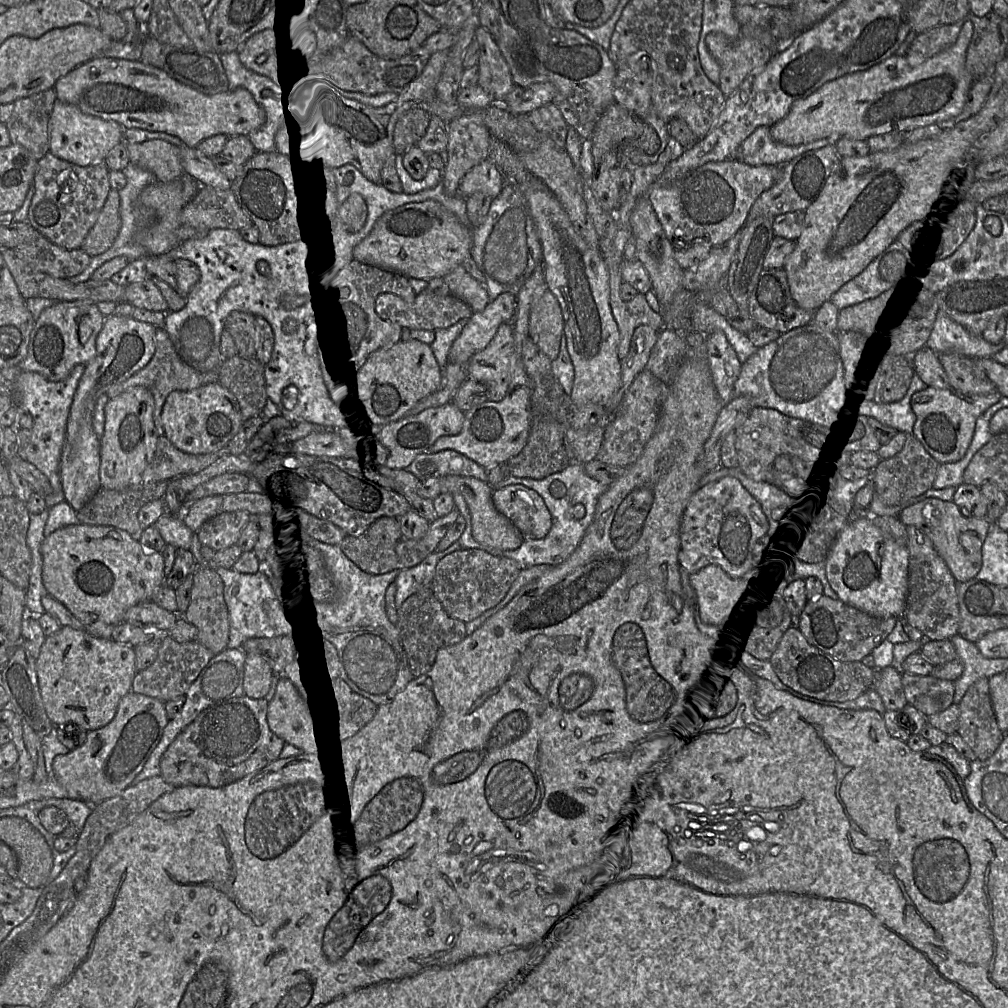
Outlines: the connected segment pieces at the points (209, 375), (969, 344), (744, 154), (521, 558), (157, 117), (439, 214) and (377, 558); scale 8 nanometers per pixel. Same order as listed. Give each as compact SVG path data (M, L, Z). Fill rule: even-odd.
M157 327L154 343L155 352L149 363L124 382L108 390L106 395L109 399L112 399L134 386L143 386L147 388L152 393L155 401L153 413L155 427L158 435L164 435L161 412L167 396L172 391L189 391L207 383L219 382L218 371L202 373L181 361L163 327Z
M939 311L930 337L926 345L937 354L954 352L970 358L993 358L993 356L1006 345L1004 341L993 344L982 336L969 333L961 324L952 320L945 312Z
M770 127L755 129L737 149L735 158L751 166L782 166L793 158L835 143L839 138L825 138L796 146L785 145L773 140Z
M572 462L562 471L543 479L519 478L509 475L493 485L492 490L501 489L510 484L522 484L536 491L543 498L552 516L552 526L547 535L541 539L524 538L519 548L501 551L482 546L473 538L470 516L470 518L464 518L465 529L458 541L463 549L482 548L493 555L503 555L513 559L518 563L521 570L541 564L558 565L565 561L578 547L586 529L594 519L598 498L608 487L588 476L584 470L584 464L580 462ZM576 504L583 504L585 507L585 516L578 520L572 517L572 507Z
M97 56L59 78L53 89L62 103L77 106L83 113L119 123L122 128L140 128L176 136L182 144L196 147L215 135L228 137L245 135L259 129L266 121L263 108L245 88L237 88L215 95L203 94L171 78L165 71L146 65L140 60L125 60Z
M437 201L411 202L385 212L375 222L371 232L354 247L352 259L362 264L400 274L409 279L429 281L433 278L444 278L471 256L471 229L471 227L463 225L455 215Z
M454 508L443 517L436 518L430 523L430 527L424 537L420 539L401 538L392 547L378 547L373 545L366 537L346 536L339 544L341 551L361 570L373 575L385 574L393 570L404 570L412 568L421 563L428 555L436 551L436 548L445 536L448 529L457 520L460 513Z

